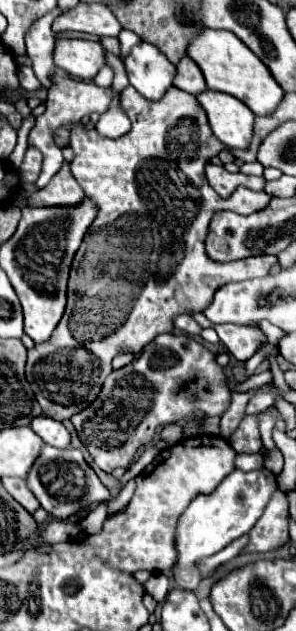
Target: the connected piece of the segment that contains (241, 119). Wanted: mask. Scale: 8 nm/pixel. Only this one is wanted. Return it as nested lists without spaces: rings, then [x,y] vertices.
[[[209,89],[199,93],[197,101],[207,113],[209,125],[221,143],[225,143],[227,147],[247,149],[253,135],[255,115],[245,103],[241,103],[233,95]]]

